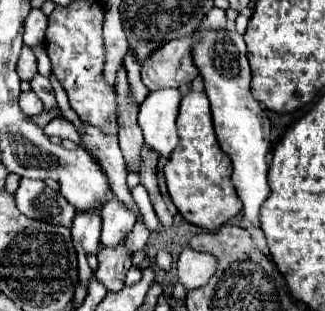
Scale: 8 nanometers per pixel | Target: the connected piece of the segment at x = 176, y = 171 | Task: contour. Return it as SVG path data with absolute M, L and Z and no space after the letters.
M190 90L186 96L182 96L176 126L180 134L180 144L164 166L168 192L172 196L172 202L188 222L206 230L216 230L240 212L242 202L230 182L232 160L228 154L222 152L214 134L206 92Z

